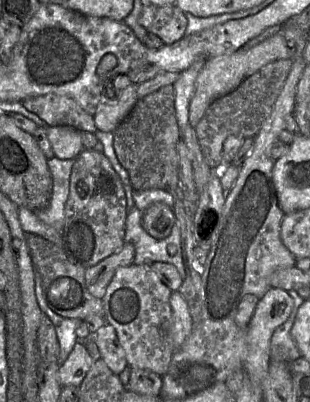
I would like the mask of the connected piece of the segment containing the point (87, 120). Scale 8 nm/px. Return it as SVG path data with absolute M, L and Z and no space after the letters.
M56 94L32 96L21 102L24 107L35 113L47 126L71 126L79 131L94 133L94 116L68 97Z

